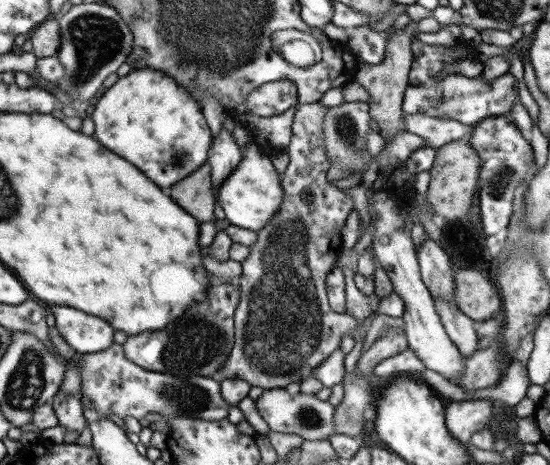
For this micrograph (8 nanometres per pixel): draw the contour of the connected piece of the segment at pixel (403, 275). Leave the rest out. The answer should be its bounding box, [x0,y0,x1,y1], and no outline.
[369,189,464,386]

